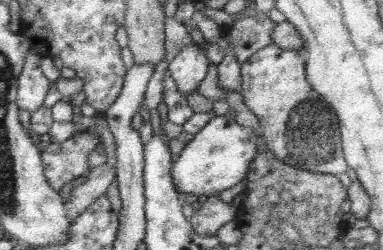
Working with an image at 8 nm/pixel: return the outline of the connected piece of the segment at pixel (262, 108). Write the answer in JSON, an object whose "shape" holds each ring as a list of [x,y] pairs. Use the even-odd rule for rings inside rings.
{"shape":[[[271,43],[253,53],[241,67],[242,85],[240,93],[250,111],[258,118],[260,138],[276,159],[288,165],[316,173],[338,176],[346,173],[349,165],[343,156],[339,119],[330,104],[308,83],[305,74],[305,58],[297,50],[282,49]]]}

